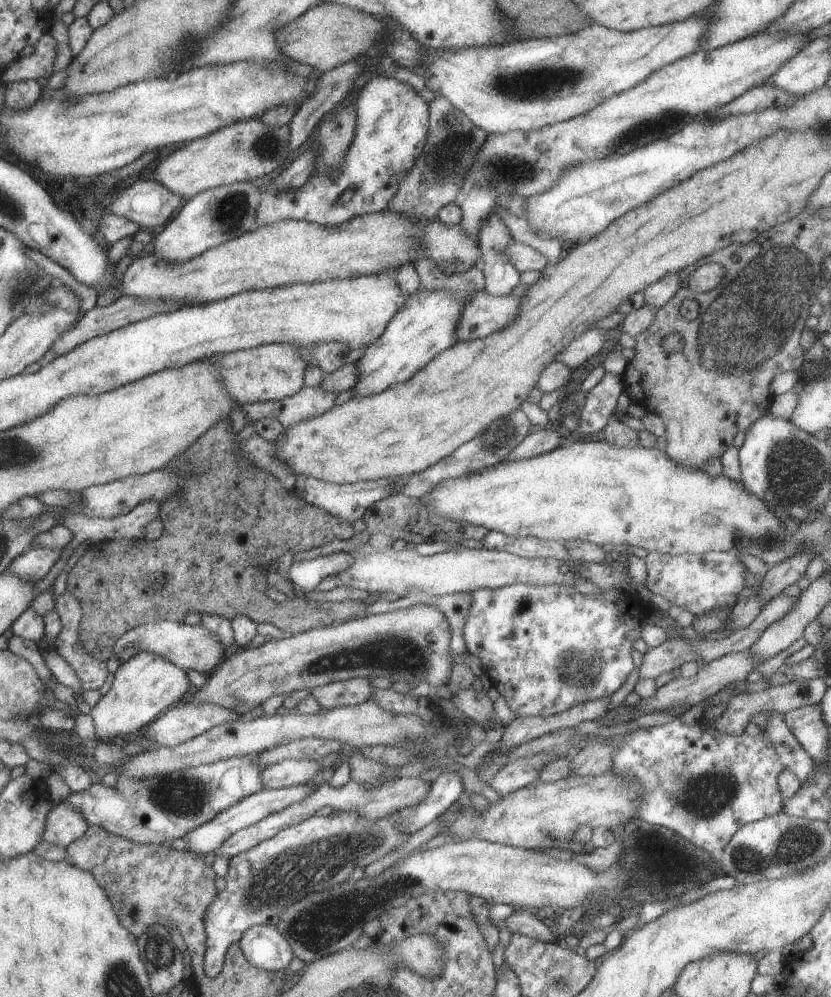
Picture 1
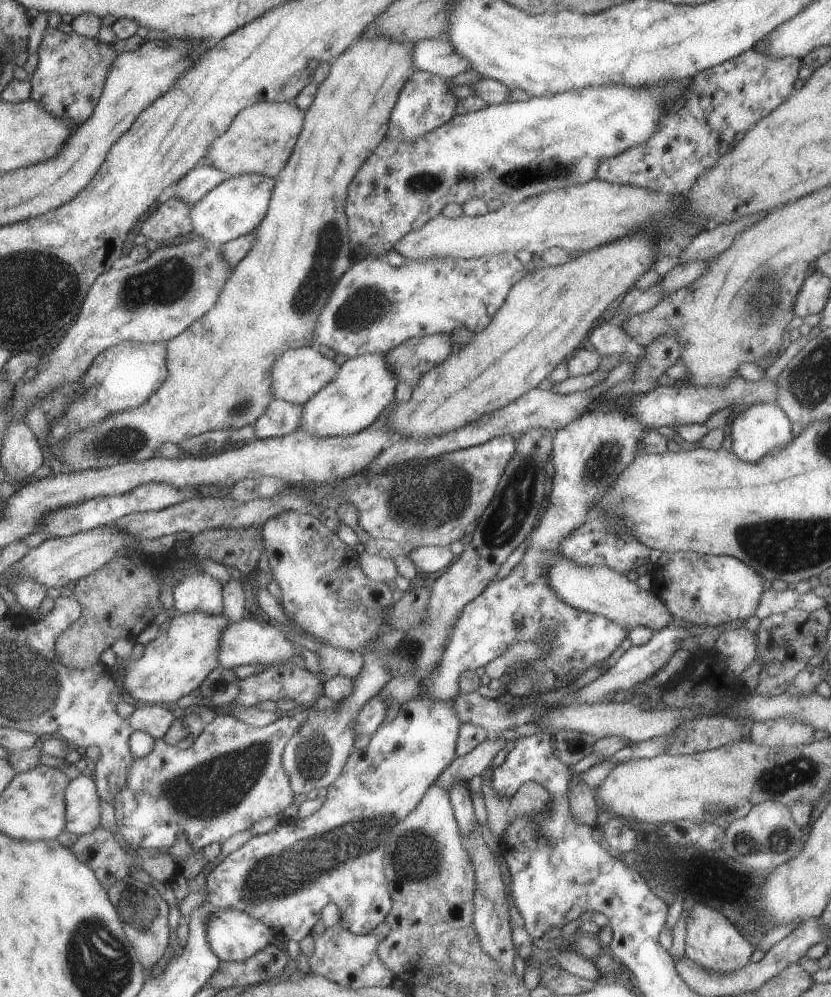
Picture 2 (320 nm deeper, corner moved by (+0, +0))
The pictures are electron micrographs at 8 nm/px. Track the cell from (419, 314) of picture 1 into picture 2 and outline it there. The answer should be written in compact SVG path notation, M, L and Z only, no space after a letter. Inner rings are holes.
M369 353L347 359L339 367L336 378L302 404L297 429L319 438L355 434L367 428L393 400L397 382L396 376L384 362L384 353Z

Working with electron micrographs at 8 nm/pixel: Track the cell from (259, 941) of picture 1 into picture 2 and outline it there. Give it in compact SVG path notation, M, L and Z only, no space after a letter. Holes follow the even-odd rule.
M219 909L208 916L205 925L206 941L220 961L245 961L257 954L273 936L271 929L237 909Z

